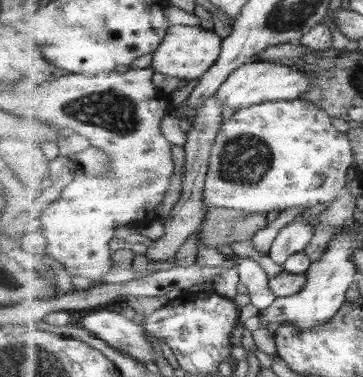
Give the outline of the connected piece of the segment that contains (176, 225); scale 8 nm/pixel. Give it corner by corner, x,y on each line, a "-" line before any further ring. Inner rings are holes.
212,95
201,107
194,121
193,129
188,133
187,143
184,145
185,149
185,168
182,175
182,191
178,202
170,211
166,218
164,226
164,235
156,239
147,247
145,256
149,263
151,261
167,261
173,260
176,253
182,248
182,245
197,231
200,231
202,223
206,216
206,207
204,206
204,187
206,186
206,177
210,168
209,157
211,157
211,147
221,131
221,113
223,107
221,100

